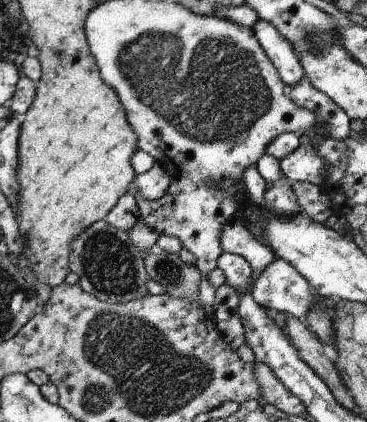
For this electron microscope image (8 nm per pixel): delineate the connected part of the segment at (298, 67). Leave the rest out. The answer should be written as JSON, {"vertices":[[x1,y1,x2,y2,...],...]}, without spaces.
{"vertices":[[258,19,252,30,268,59,276,67,285,88,294,87,302,77,305,77,302,63,294,47,280,35,278,29,268,21]]}

